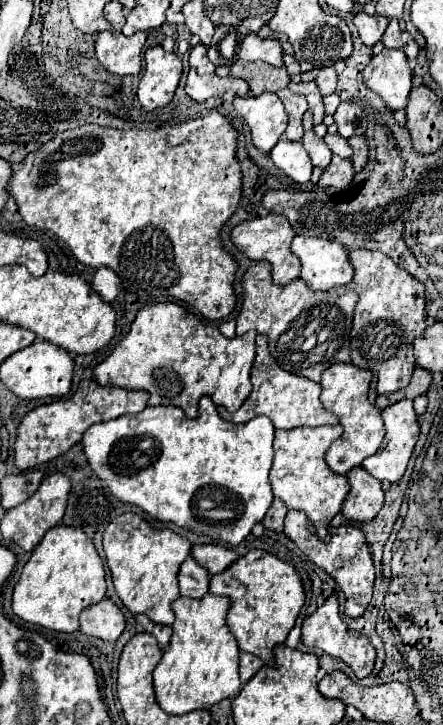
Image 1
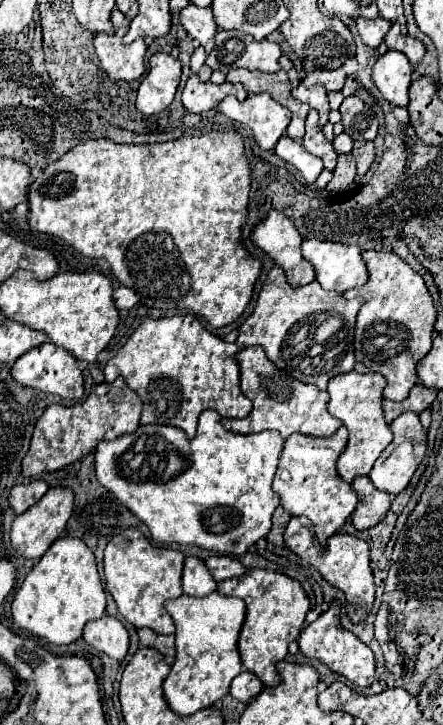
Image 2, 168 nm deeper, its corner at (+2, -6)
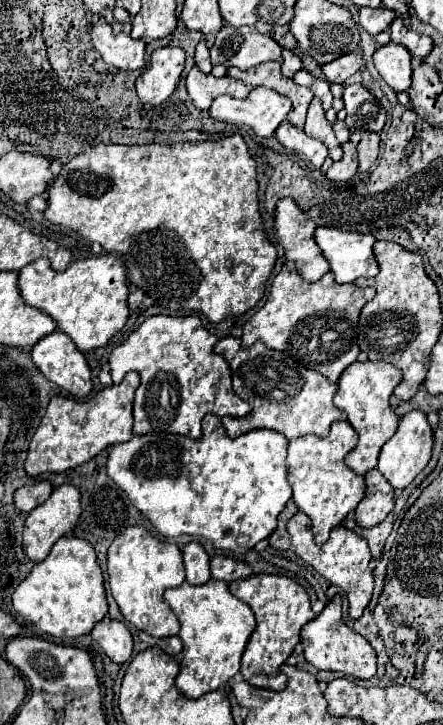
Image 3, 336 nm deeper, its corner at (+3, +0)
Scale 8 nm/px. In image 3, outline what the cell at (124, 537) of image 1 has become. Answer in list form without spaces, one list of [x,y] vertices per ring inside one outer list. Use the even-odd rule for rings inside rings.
[[[129,527],[111,543],[107,551],[107,573],[111,593],[123,613],[123,617],[137,629],[153,637],[171,637],[179,633],[179,621],[171,607],[165,603],[163,593],[169,587],[177,587],[185,581],[183,555],[177,545],[165,543],[153,537],[143,527]]]

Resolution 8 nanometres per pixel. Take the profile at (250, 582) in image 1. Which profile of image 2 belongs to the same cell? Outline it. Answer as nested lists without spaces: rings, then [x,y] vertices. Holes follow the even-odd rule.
[[[248,569],[238,579],[226,579],[218,583],[220,595],[240,597],[246,603],[246,619],[238,639],[238,651],[246,671],[252,671],[260,677],[264,685],[276,687],[280,683],[280,673],[276,663],[282,661],[288,653],[288,643],[298,639],[304,617],[310,611],[310,601],[296,579],[290,579],[282,573],[268,569]]]

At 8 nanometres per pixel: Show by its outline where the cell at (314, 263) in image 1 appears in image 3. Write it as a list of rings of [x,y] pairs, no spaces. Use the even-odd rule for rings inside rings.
[[[317,227],[315,241],[331,263],[337,283],[353,283],[359,277],[375,277],[379,273],[373,255],[375,237],[371,233],[363,235],[337,227]]]

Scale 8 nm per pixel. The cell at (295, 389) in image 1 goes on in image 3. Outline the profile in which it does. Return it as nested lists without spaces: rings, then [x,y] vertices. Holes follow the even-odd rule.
[[[223,337],[215,345],[215,353],[229,363],[233,375],[233,389],[243,401],[251,405],[251,413],[241,419],[221,419],[231,439],[263,427],[281,431],[287,439],[297,439],[307,433],[327,435],[333,421],[345,419],[345,413],[333,405],[337,385],[333,385],[325,375],[317,373],[315,369],[307,369],[291,357],[265,347],[261,341],[257,341],[249,349],[243,349],[239,339]]]

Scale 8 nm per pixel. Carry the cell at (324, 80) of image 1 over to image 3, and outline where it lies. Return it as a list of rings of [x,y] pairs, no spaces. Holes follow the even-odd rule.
[[[353,51],[353,53],[347,53],[327,65],[323,65],[323,73],[329,83],[345,83],[361,67],[363,67],[363,57],[361,57],[361,53]]]

